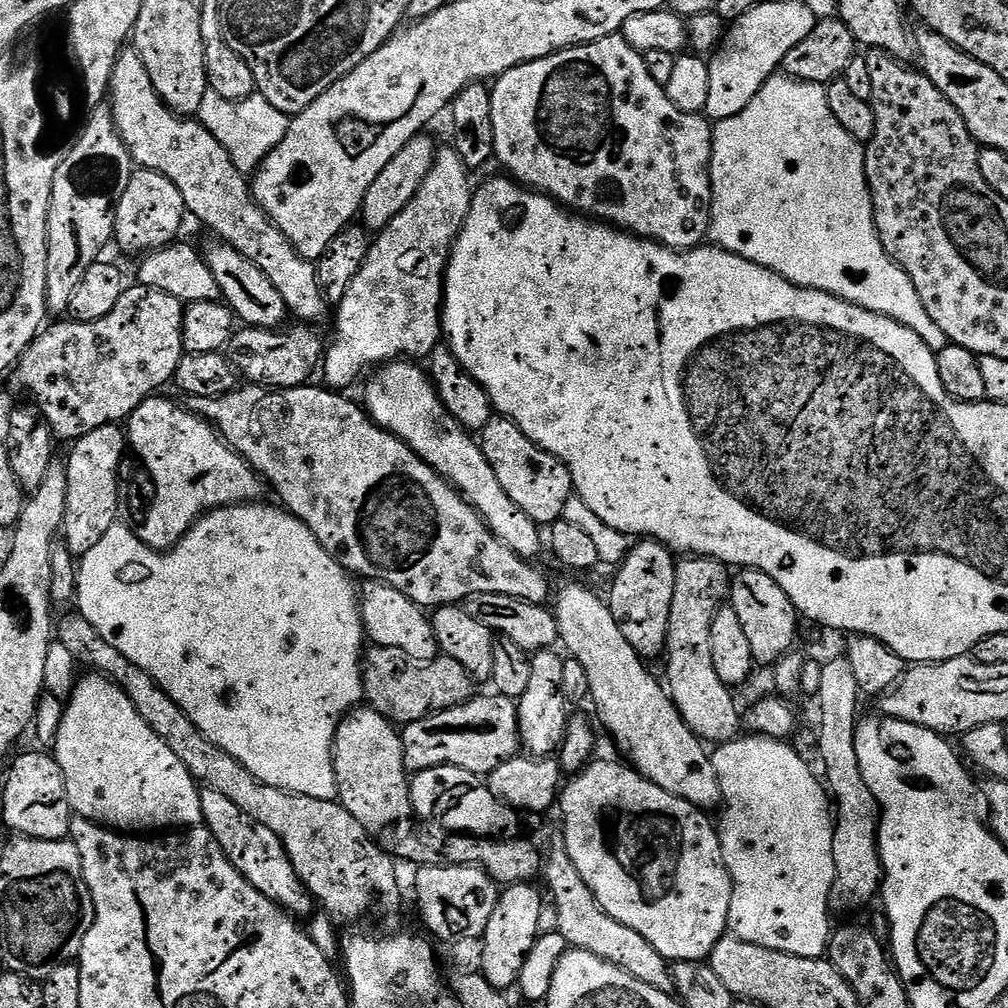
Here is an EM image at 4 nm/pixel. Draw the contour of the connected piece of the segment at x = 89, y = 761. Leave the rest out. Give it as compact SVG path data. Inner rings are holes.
M99 674L84 675L77 679L72 695L63 705L64 717L56 732L54 749L56 761L62 770L69 809L81 820L95 820L124 834L148 834L151 828L176 830L181 826L199 825L201 789L186 766L178 762L174 750L170 750L170 746L166 746L166 742L162 742L162 738L158 738L150 726L146 726L142 714L134 710L134 702L130 702L119 684Z

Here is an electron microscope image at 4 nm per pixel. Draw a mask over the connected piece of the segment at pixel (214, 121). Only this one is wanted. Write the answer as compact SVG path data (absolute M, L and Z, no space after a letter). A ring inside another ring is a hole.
M211 91L202 98L198 119L214 138L218 138L218 142L222 142L236 169L245 174L255 173L265 158L282 143L290 123L289 117L270 106L264 96L253 94L245 100L227 100L222 94Z

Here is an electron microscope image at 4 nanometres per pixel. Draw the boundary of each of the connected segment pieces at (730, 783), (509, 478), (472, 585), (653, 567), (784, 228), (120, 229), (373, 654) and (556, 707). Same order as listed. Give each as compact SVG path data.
M746 734L719 745L711 753L719 795L725 804L724 817L720 822L718 820L718 837L724 869L732 880L728 926L731 935L739 940L766 950L819 960L827 953L830 935L828 895L834 882L834 820L830 815L825 785L788 743L787 739Z
M499 414L493 415L492 420L486 422L486 426L478 433L478 443L486 462L490 462L490 470L494 470L494 478L498 478L502 490L506 490L506 498L510 498L510 502L514 502L514 506L518 506L518 510L522 510L522 514L530 517L537 526L550 526L554 521L563 517L566 502L573 496L574 489L570 470L562 461L554 458L554 454L550 454L539 448L534 442L530 442L530 438L526 438L526 434L522 434L522 430L518 430L514 421L507 420L505 416Z
M237 386L230 394L219 396L217 400L210 398L187 397L186 404L196 415L204 417L209 424L213 425L217 432L238 455L243 456L256 473L262 477L265 485L269 489L276 491L276 496L281 505L292 515L302 521L318 538L322 550L330 554L344 568L345 572L364 576L365 581L377 580L380 584L394 586L410 602L414 602L419 608L425 610L435 610L444 604L460 604L468 600L474 594L506 594L510 598L525 600L531 604L544 604L548 596L548 580L544 577L544 572L540 568L535 568L531 559L520 556L510 546L506 546L501 540L491 532L486 526L486 522L480 513L444 479L426 463L414 450L410 450L408 444L404 444L397 436L392 435L384 428L380 428L368 415L367 411L359 403L347 400L347 395L341 394L336 390L329 390L327 387L312 388L305 386L302 388L262 388L259 386Z
M640 538L629 547L626 558L615 569L612 589L606 595L614 622L620 624L622 635L634 650L645 658L666 649L666 630L670 622L670 602L674 598L674 574L677 557L672 549L656 540Z
M783 74L771 76L762 86L762 90L758 90L758 94L754 94L750 106L746 106L746 110L742 110L742 114L734 114L734 118L721 120L712 129L712 162L710 165L712 170L712 224L708 227L708 236L715 247L726 250L730 254L738 254L763 268L774 270L774 274L786 278L799 288L813 288L829 292L846 302L894 318L894 322L914 330L914 334L918 334L918 338L922 338L922 342L926 342L926 346L930 346L933 352L938 353L950 341L946 338L946 334L942 334L942 329L934 323L934 318L930 318L930 314L926 314L926 310L922 306L922 298L918 298L918 290L914 290L914 282L910 282L906 270L899 268L888 257L882 242L876 237L872 199L864 169L864 149L865 145L850 138L850 134L846 134L846 130L842 130L838 118L834 118L834 114L830 114L830 102L826 102L825 85L802 82Z
M137 167L133 171L130 182L126 182L126 190L115 206L116 227L114 244L124 252L140 252L147 254L158 248L166 248L177 239L180 227L184 224L186 209L182 202L182 194L178 194L178 186L170 182L162 174L149 168Z
M369 647L364 669L364 700L367 707L397 726L418 722L435 712L465 704L474 695L474 681L454 658L443 654L434 660L412 660L402 650Z
M549 650L531 653L531 658L530 683L526 685L526 694L520 696L516 705L520 747L529 756L548 758L559 753L570 715L568 699L562 694L562 666L565 657L559 651Z

